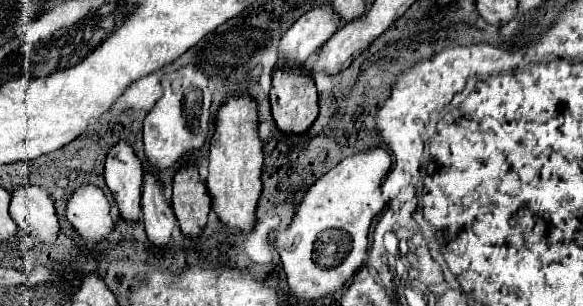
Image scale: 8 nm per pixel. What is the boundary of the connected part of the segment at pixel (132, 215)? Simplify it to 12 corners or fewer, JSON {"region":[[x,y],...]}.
{"region":[[126,140],[106,156],[122,218],[140,216],[142,162]]}

